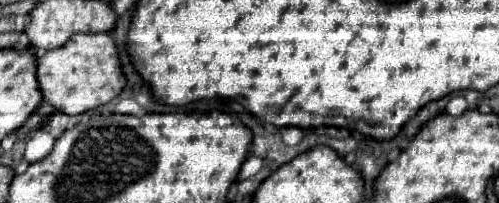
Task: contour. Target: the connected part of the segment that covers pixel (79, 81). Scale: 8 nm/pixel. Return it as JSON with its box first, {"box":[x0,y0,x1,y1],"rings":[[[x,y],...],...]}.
{"box":[37,32,127,114],"rings":[[[109,32],[99,34],[77,34],[55,50],[37,54],[37,80],[43,92],[43,100],[65,114],[81,114],[95,110],[113,98],[127,86],[123,74],[117,44]]]}

